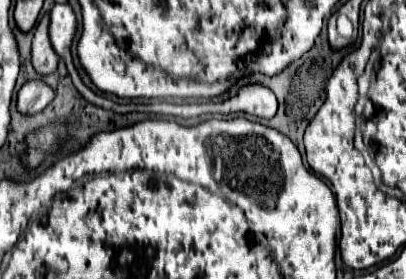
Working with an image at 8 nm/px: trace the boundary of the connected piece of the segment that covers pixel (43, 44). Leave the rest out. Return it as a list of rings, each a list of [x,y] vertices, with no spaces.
[[[45,16],[39,22],[39,26],[35,28],[35,38],[33,38],[33,46],[31,46],[31,64],[33,64],[35,72],[39,72],[43,76],[55,72],[57,64],[59,64],[59,56],[53,52],[51,42],[49,42],[47,26],[49,26],[49,16]]]

